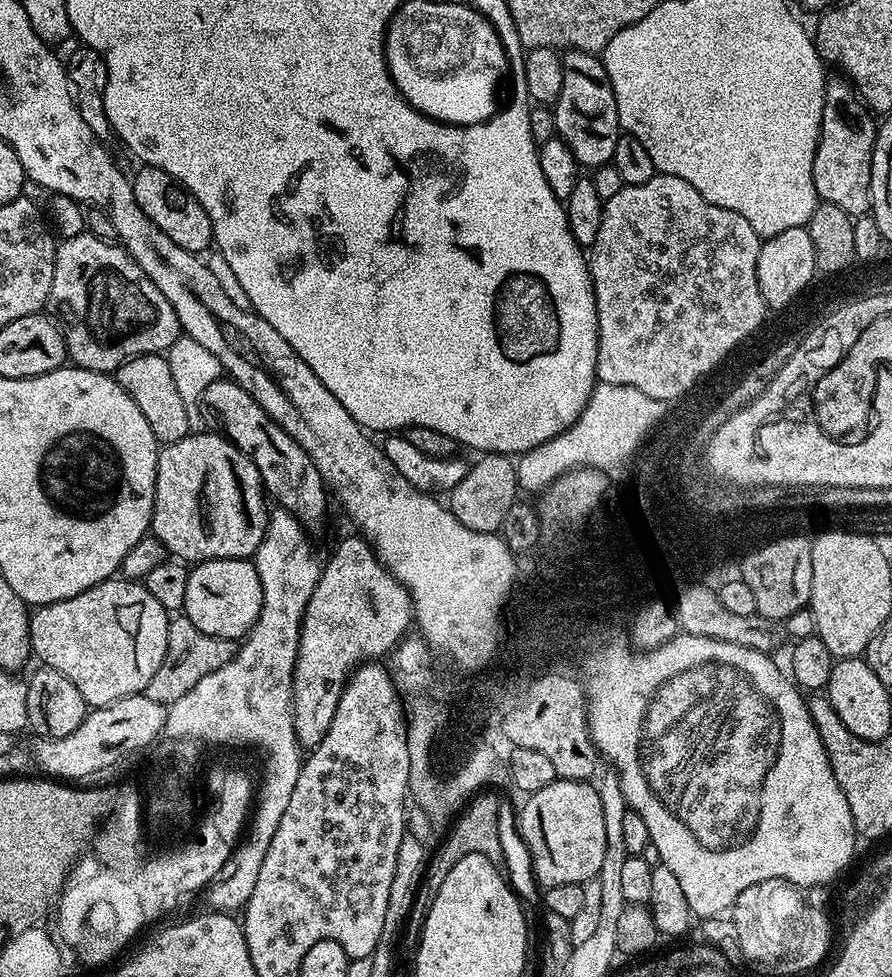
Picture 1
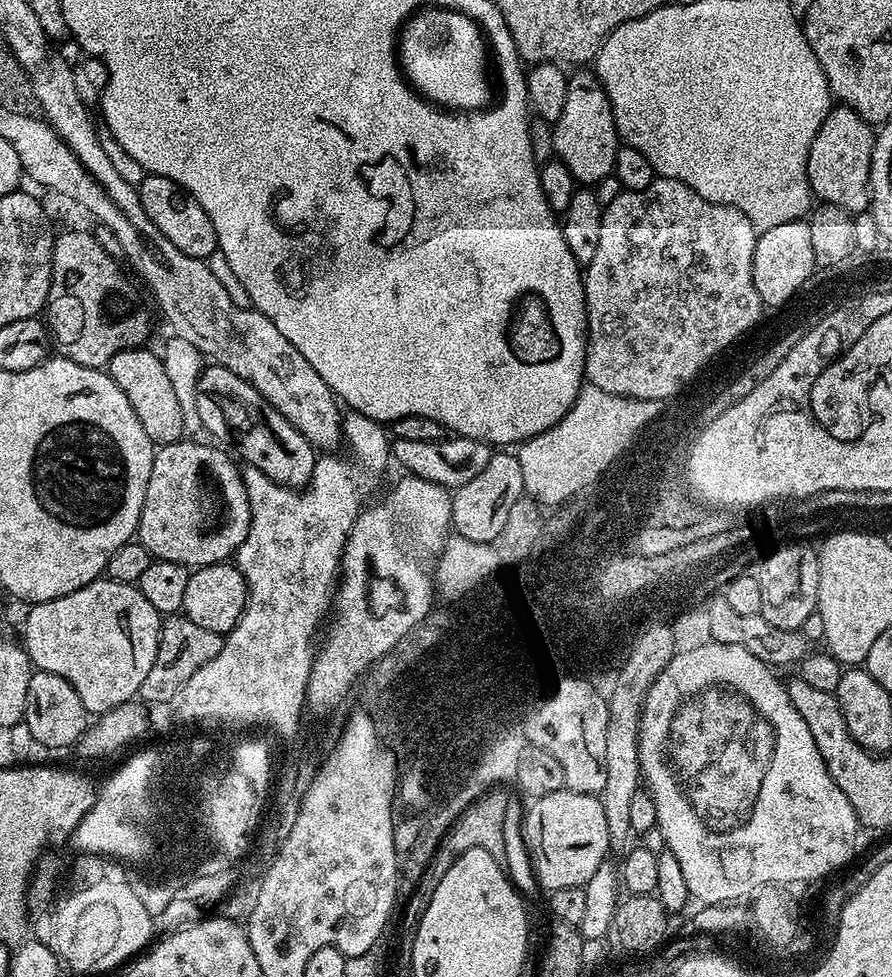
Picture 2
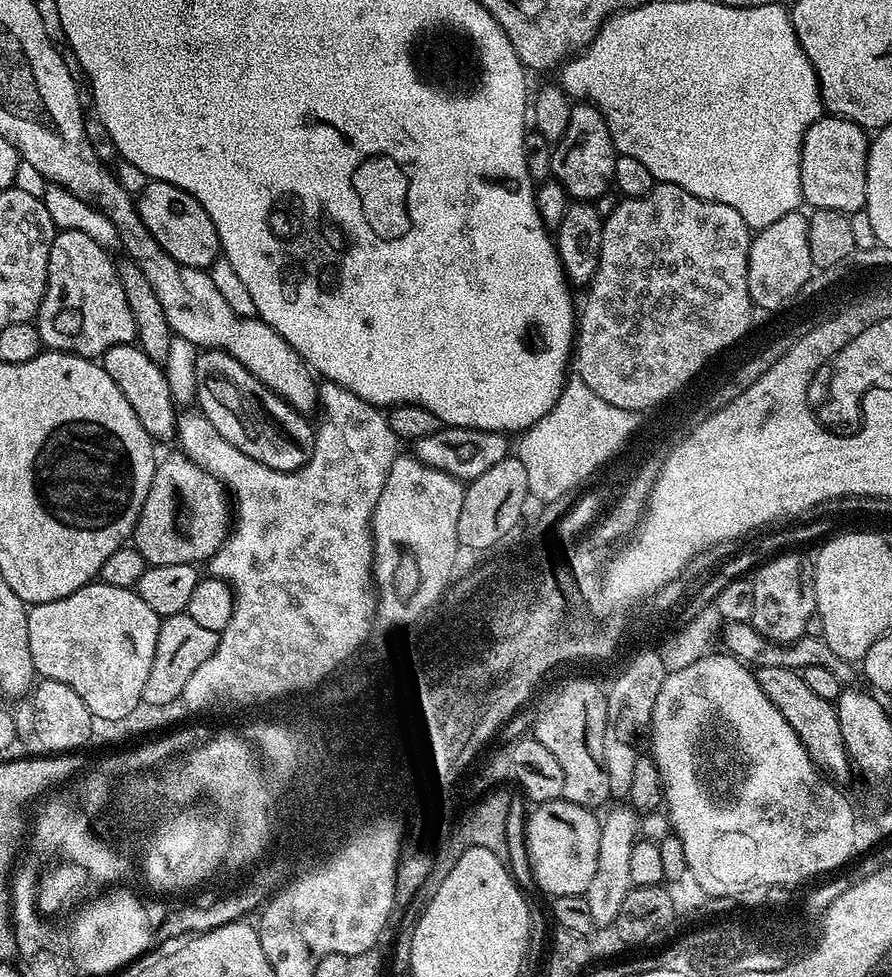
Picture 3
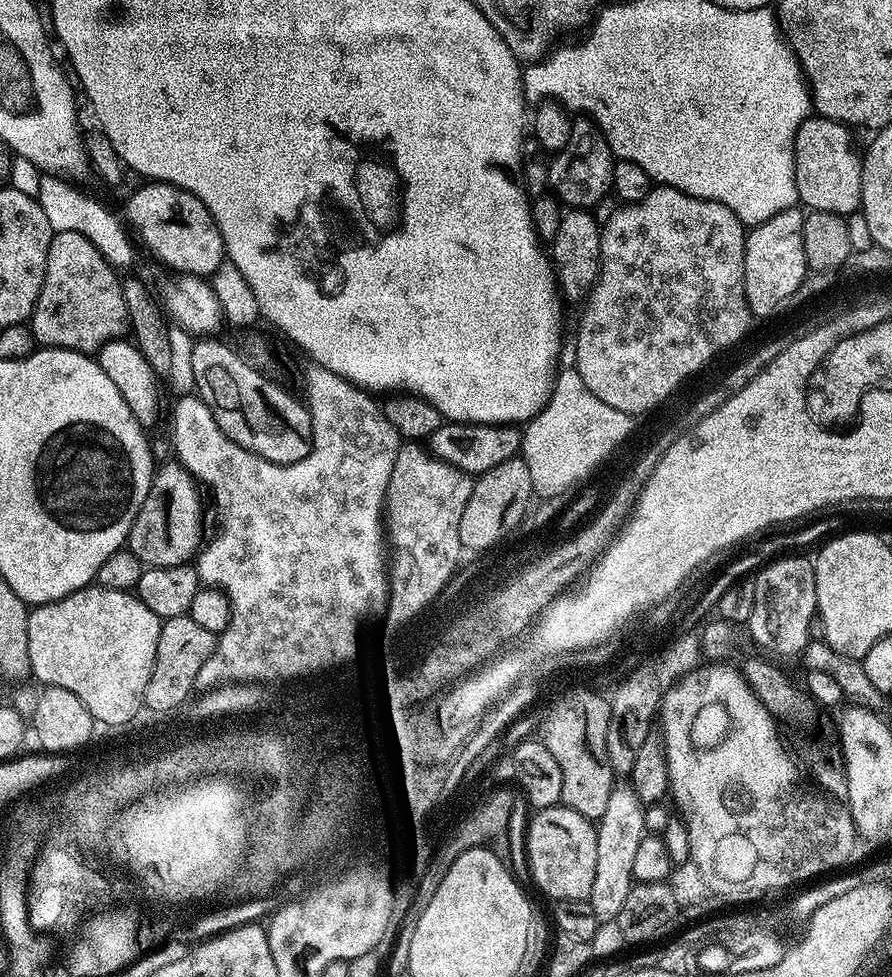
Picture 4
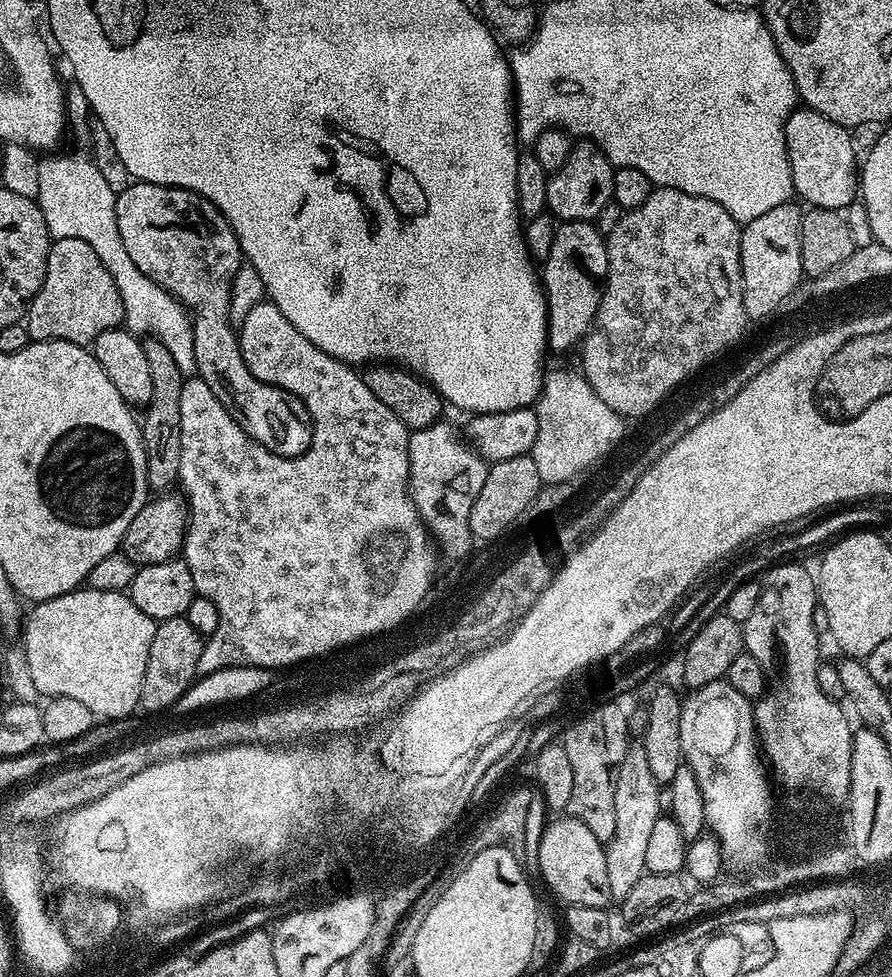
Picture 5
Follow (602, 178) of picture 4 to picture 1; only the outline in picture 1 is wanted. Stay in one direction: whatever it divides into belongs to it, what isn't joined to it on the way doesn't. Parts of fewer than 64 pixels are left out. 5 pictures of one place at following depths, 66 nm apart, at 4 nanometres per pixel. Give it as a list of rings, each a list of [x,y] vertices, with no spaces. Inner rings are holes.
[[[568,50],[563,53],[562,94],[554,105],[555,135],[565,140],[580,163],[581,169],[595,170],[611,165],[614,146],[622,135],[618,118],[618,102],[604,69],[604,61],[595,52]]]

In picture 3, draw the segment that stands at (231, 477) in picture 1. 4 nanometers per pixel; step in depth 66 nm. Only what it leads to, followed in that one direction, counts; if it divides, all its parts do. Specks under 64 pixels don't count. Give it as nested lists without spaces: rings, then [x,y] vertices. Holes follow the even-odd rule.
[[[173,450],[165,460],[163,457],[157,463],[146,502],[142,502],[136,529],[130,537],[131,547],[142,554],[149,566],[196,564],[211,560],[229,535],[230,500],[220,481],[179,450]]]

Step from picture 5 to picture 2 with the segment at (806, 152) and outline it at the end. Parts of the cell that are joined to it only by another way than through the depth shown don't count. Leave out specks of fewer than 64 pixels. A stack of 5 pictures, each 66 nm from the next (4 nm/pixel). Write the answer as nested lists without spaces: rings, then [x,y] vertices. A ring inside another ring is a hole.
[[[833,107],[822,122],[808,155],[808,184],[813,197],[825,204],[844,208],[849,214],[870,208],[872,147],[876,145],[873,125],[866,123],[853,108]]]

